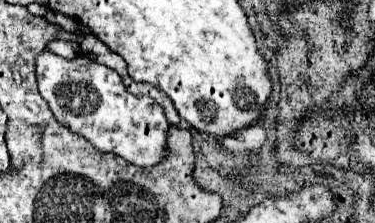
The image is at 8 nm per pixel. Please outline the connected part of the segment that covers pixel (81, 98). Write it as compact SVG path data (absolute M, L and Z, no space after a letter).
M47 49L37 55L35 65L39 93L61 125L83 135L93 147L117 153L137 167L155 167L167 157L167 131L171 123L161 105L147 95L137 97L129 93L113 69L95 63L83 53L65 59Z

